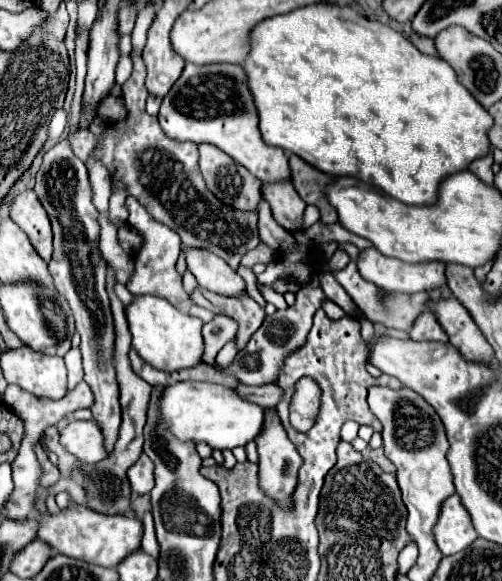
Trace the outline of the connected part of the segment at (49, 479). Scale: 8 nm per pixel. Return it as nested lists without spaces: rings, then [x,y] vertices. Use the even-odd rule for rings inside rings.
[[[34,445],[34,453],[36,453],[38,463],[40,463],[40,467],[42,467],[42,475],[40,475],[40,487],[44,489],[44,487],[54,485],[54,483],[60,479],[60,471],[58,471],[58,467],[50,463],[50,459],[48,459],[46,451],[42,449],[42,445]]]

